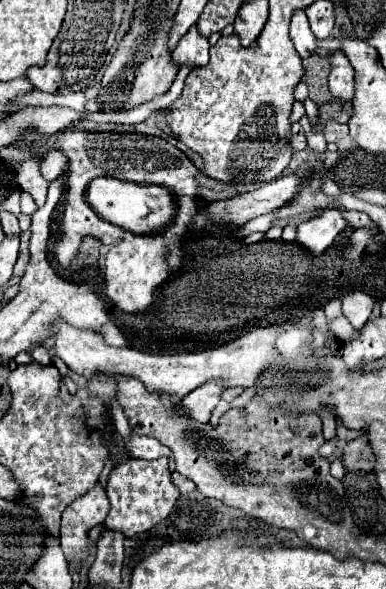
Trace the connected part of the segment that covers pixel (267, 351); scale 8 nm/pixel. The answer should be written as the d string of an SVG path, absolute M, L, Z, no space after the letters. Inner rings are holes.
M56 323L54 339L56 339L56 355L66 363L66 367L72 373L84 375L84 377L98 377L98 379L112 379L118 383L120 377L134 377L144 383L144 387L152 393L166 393L170 403L180 401L184 395L194 391L196 387L218 381L226 387L250 387L258 379L258 375L264 371L270 363L284 363L284 357L276 353L274 339L276 339L276 327L268 329L254 329L250 333L244 333L242 337L214 347L204 349L198 353L184 353L184 355L152 355L136 349L118 349L110 347L102 341L98 333L92 331L80 331L74 325L68 323Z

